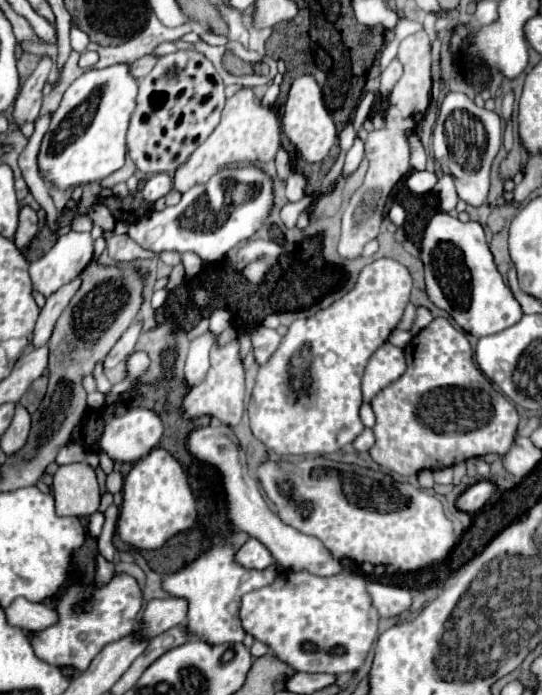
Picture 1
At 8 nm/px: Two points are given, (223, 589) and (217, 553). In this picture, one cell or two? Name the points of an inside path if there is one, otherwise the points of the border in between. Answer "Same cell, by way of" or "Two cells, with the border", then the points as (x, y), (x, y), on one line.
Same cell, by way of (217, 575)

